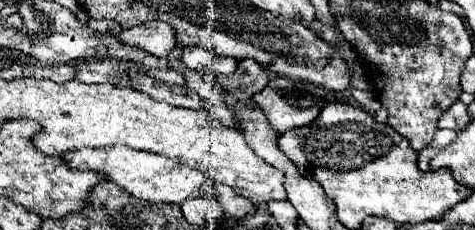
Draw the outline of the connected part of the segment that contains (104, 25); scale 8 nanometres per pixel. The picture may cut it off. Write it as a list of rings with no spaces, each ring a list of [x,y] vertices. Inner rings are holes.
[[[88,18],[88,20],[86,20],[86,26],[90,26],[90,28],[96,30],[96,32],[102,32],[102,34],[106,34],[108,30],[116,34],[116,32],[120,30],[118,22],[114,22],[114,20],[96,20],[96,18]]]

